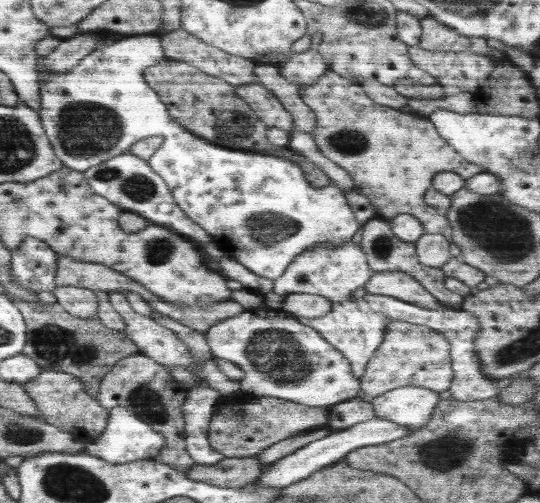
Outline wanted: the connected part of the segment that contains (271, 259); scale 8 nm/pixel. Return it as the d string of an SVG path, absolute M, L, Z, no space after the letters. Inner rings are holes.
M143 34L124 37L112 45L100 41L96 49L68 73L40 73L39 118L58 160L74 171L85 172L95 165L128 153L137 141L152 136L162 137L162 145L147 162L154 173L166 182L176 205L207 231L225 254L252 273L272 280L278 279L290 262L304 250L318 244L332 247L342 245L361 229L344 192L332 183L319 188L313 186L305 178L299 163L266 153L222 149L183 128L169 114L158 93L144 81L144 71L165 59L160 35Z

